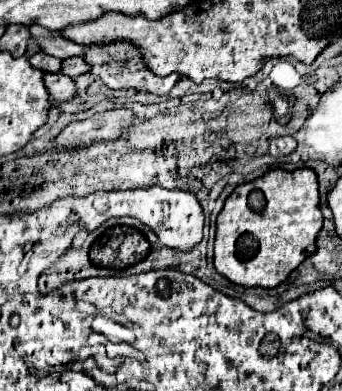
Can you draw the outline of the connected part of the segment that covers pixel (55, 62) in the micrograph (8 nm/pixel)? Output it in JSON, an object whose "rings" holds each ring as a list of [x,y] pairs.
{"rings":[[[35,53],[33,57],[29,57],[29,63],[35,67],[35,69],[41,69],[41,71],[59,71],[59,67],[61,67],[61,59],[55,59],[55,57],[51,57],[51,55],[47,55],[47,53]]]}

